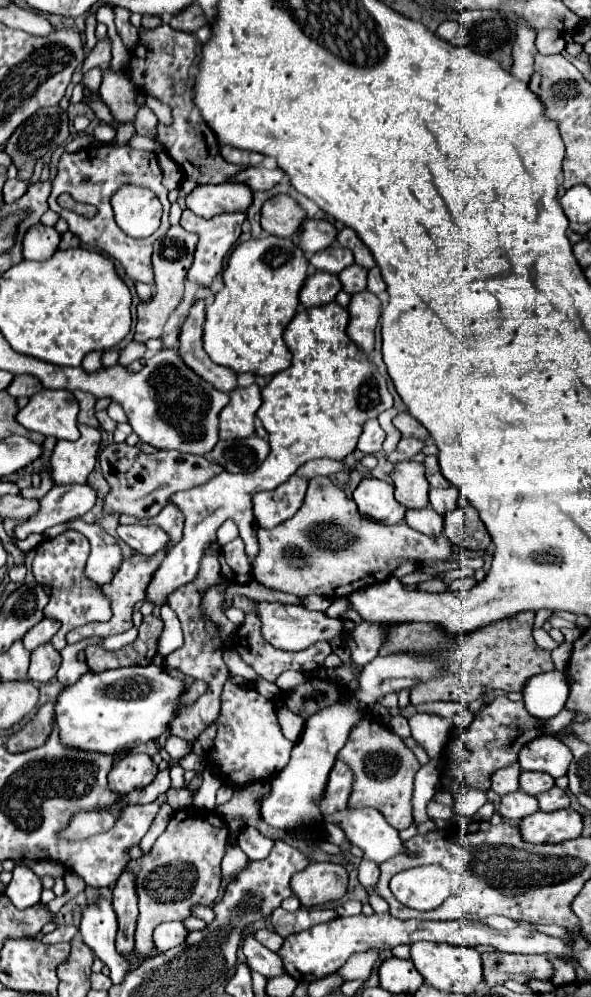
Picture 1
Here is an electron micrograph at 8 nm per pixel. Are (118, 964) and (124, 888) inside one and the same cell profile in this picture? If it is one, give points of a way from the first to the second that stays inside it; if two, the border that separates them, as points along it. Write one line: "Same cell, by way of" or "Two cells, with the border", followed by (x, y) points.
Two cells, with the border (111, 900), (113, 911), (115, 911), (118, 921), (118, 931), (116, 934), (116, 948), (117, 951), (121, 953), (121, 955), (127, 956)

